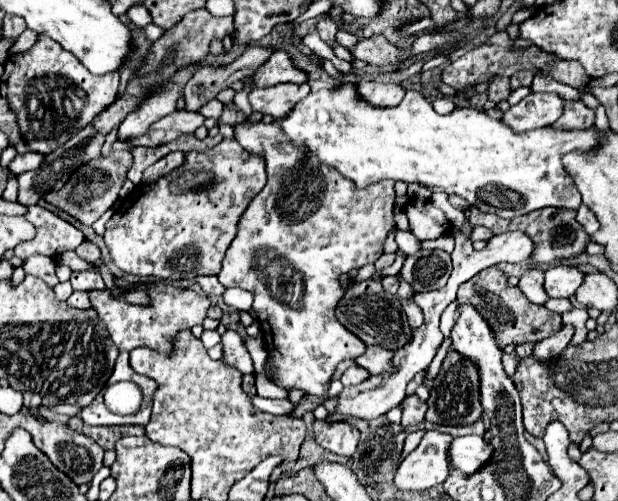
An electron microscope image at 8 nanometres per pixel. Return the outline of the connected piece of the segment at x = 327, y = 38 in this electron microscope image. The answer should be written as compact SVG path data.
M322 18L322 20L318 20L316 28L318 28L318 32L320 32L320 36L322 36L322 40L324 40L326 44L332 46L332 44L336 42L338 26L334 24L334 20L330 20L330 18Z

